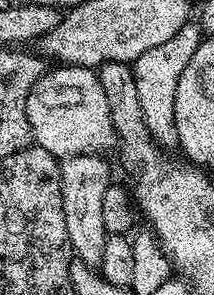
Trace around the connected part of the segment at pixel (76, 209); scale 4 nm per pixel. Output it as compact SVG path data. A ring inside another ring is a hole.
M102 154L71 155L61 163L61 189L65 205L65 229L69 229L69 241L74 258L91 268L98 268L102 261L108 238L105 220L101 218L101 201L105 189L113 181L111 167Z

